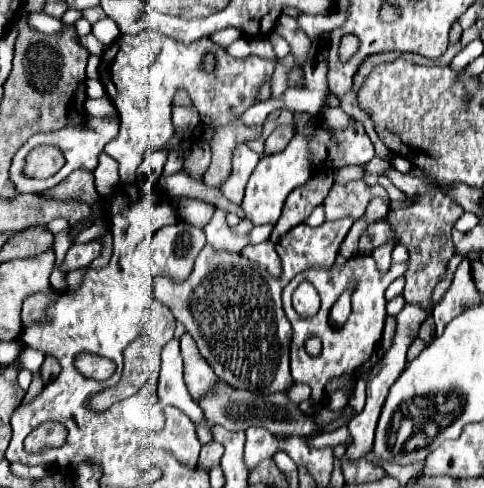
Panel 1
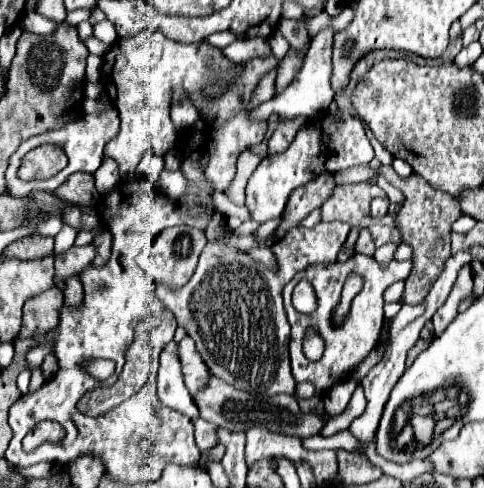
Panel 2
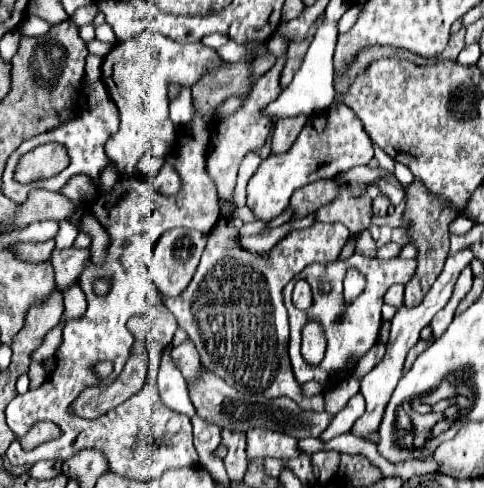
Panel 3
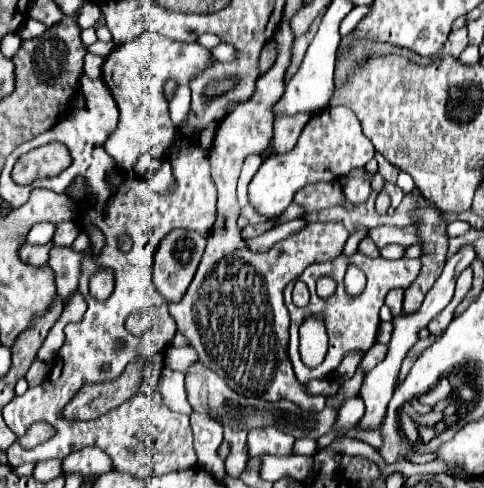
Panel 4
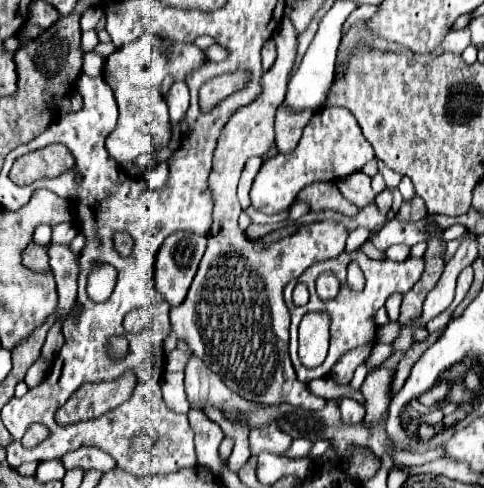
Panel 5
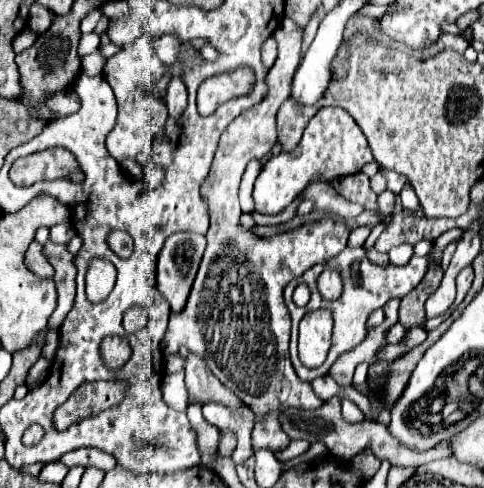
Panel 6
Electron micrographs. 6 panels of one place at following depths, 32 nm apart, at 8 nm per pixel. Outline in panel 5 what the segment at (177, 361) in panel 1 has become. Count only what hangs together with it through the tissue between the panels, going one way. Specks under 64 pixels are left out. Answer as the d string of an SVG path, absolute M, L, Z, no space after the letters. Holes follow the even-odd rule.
M164 372L160 384L162 384L162 396L166 406L174 412L188 414L190 404L184 392L184 372Z

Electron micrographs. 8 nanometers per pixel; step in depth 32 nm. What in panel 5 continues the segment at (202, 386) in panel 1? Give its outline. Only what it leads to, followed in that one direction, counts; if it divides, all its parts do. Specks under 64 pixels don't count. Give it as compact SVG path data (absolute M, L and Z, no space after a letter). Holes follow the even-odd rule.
M180 348L168 352L168 356L166 356L166 370L172 370L172 372L180 370L180 372L184 372L184 368L186 368L186 364L188 364L188 360L192 356L194 354L190 350L180 350Z

